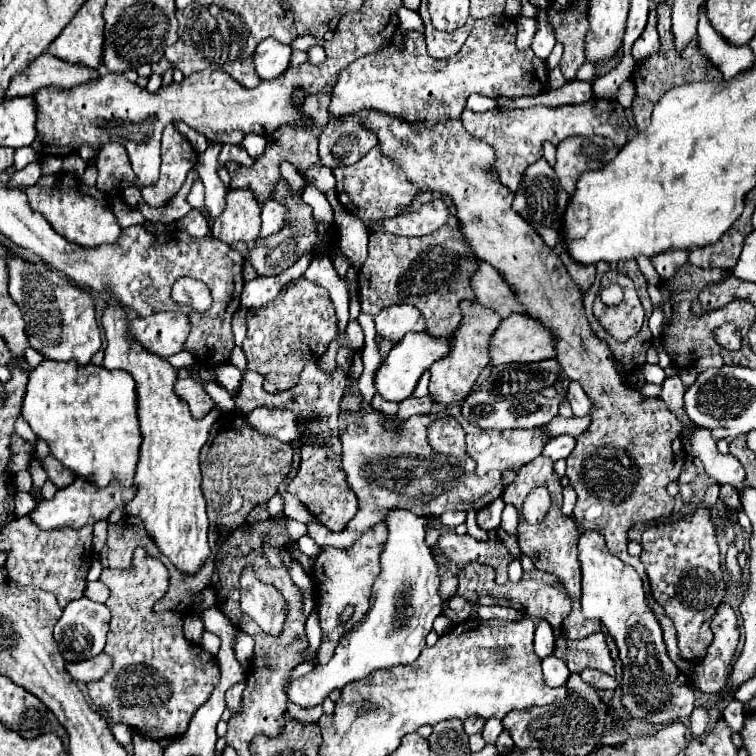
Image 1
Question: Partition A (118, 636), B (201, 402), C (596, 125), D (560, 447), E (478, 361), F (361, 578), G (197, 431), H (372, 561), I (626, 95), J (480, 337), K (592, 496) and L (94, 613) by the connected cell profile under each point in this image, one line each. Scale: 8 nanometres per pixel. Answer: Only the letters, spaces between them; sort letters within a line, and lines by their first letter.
A
B
C
D
E J
F H
G
I
K
L

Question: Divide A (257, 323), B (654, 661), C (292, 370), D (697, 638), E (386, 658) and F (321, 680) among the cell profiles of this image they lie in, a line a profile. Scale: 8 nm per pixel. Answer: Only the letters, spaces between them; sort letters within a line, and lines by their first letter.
A C
B
D
E F

